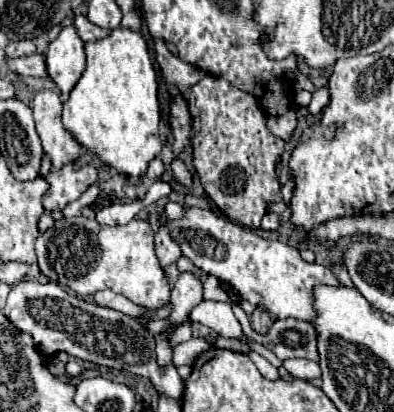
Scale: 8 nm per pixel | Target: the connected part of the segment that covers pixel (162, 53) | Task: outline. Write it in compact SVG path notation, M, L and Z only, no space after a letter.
M154 40L154 48L156 48L156 62L170 86L176 86L180 92L186 92L194 84L198 84L198 80L202 80L204 72L170 54L162 40Z

